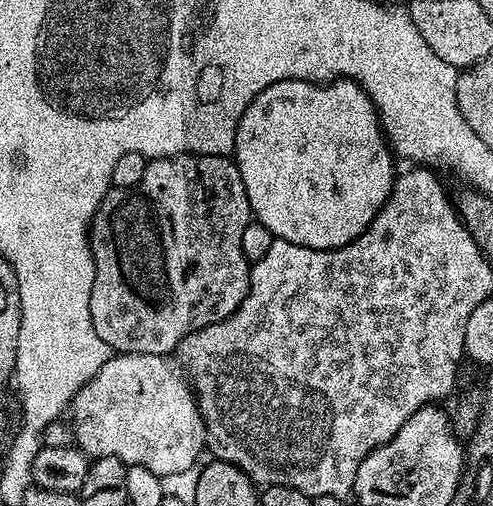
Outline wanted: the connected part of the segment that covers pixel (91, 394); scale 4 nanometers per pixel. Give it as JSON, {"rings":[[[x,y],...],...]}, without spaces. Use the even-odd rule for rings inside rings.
{"rings":[[[135,353],[114,354],[87,381],[74,397],[71,404],[73,415],[72,442],[93,459],[99,457],[119,457],[126,465],[143,465],[151,473],[162,476],[182,472],[198,466],[201,451],[206,450],[205,422],[197,408],[197,396],[186,376],[175,366],[172,358],[164,355],[144,355]]]}

